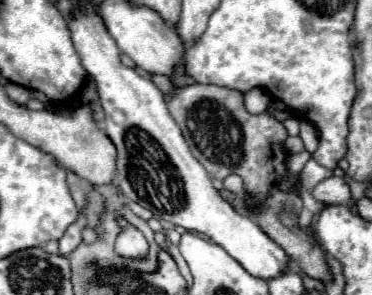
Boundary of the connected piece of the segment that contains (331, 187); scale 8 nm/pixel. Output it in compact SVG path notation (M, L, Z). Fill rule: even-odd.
M331 176L331 178L321 180L317 184L317 188L313 190L313 196L315 196L315 200L319 200L323 204L343 204L343 206L349 206L351 210L355 210L355 202L351 198L351 190L349 190L349 184L345 182L345 178Z

